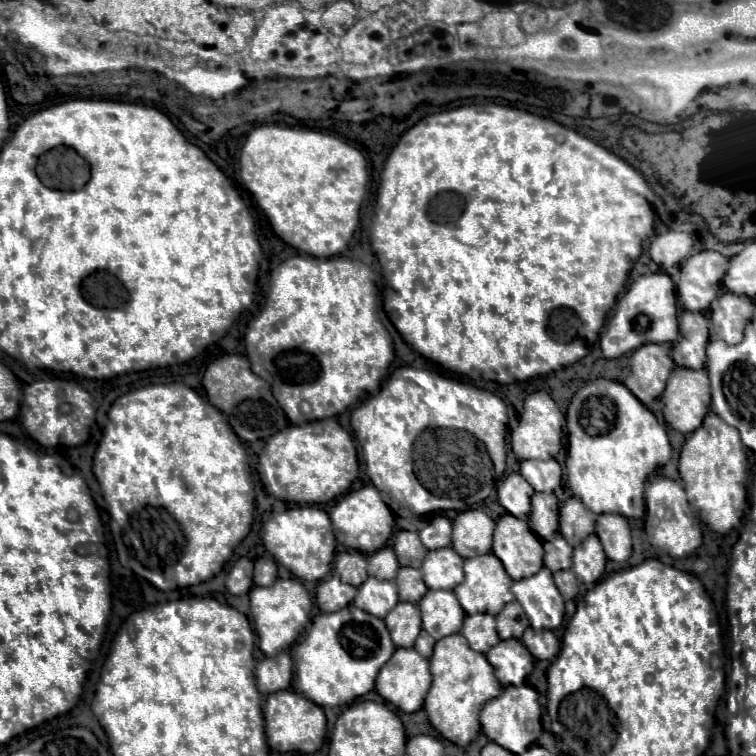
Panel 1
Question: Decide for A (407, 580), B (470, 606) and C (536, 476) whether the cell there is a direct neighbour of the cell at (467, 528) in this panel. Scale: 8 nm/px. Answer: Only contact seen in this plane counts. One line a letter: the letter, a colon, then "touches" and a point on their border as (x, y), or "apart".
A: apart
B: touches (477, 555)
C: apart

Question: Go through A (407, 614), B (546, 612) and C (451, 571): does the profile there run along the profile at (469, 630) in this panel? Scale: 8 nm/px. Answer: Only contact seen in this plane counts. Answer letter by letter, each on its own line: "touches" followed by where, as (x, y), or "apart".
A: apart
B: apart
C: apart

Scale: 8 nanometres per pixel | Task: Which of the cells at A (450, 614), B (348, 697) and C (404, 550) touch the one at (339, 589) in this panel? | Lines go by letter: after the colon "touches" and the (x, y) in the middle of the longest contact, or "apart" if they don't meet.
A: apart
B: touches (334, 611)
C: apart

